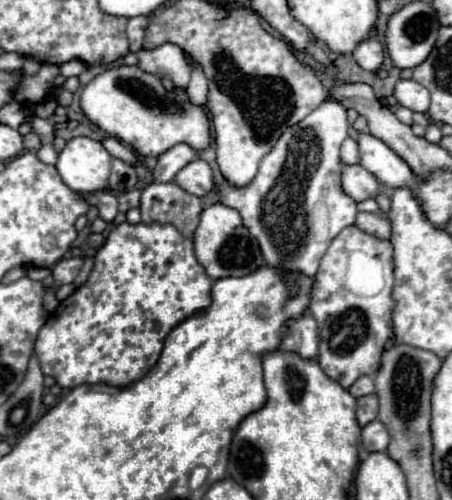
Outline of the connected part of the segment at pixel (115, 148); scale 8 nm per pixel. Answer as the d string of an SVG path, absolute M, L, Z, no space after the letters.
M109 137L109 139L105 139L105 141L103 141L103 145L105 145L105 149L107 149L113 157L117 157L117 159L121 159L121 161L129 163L129 165L141 165L139 157L137 157L129 147L125 147L121 141L117 141L117 139Z

